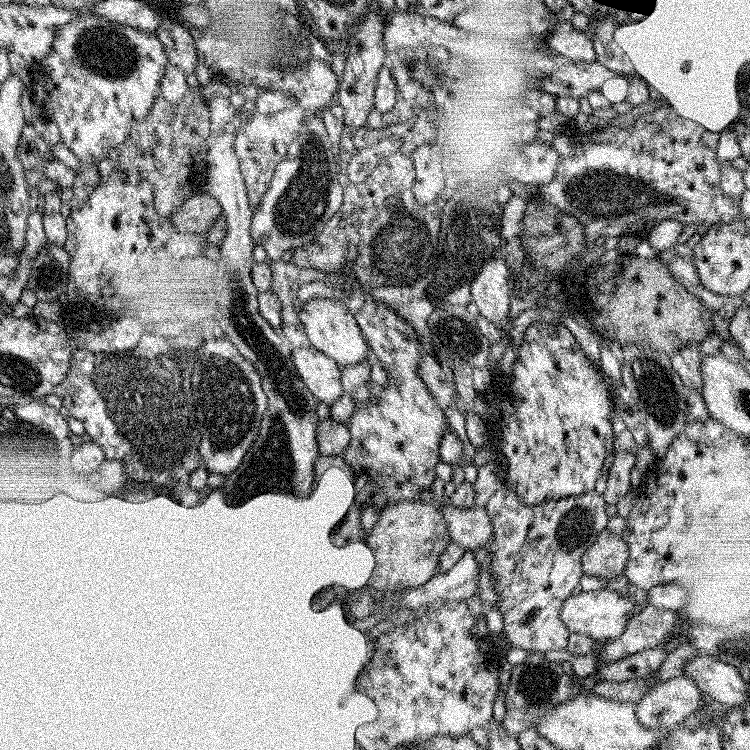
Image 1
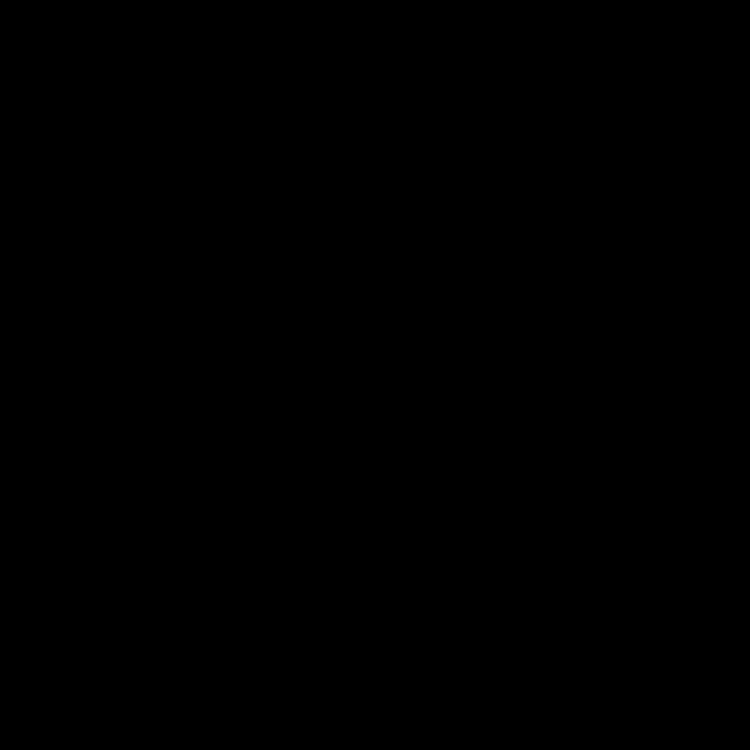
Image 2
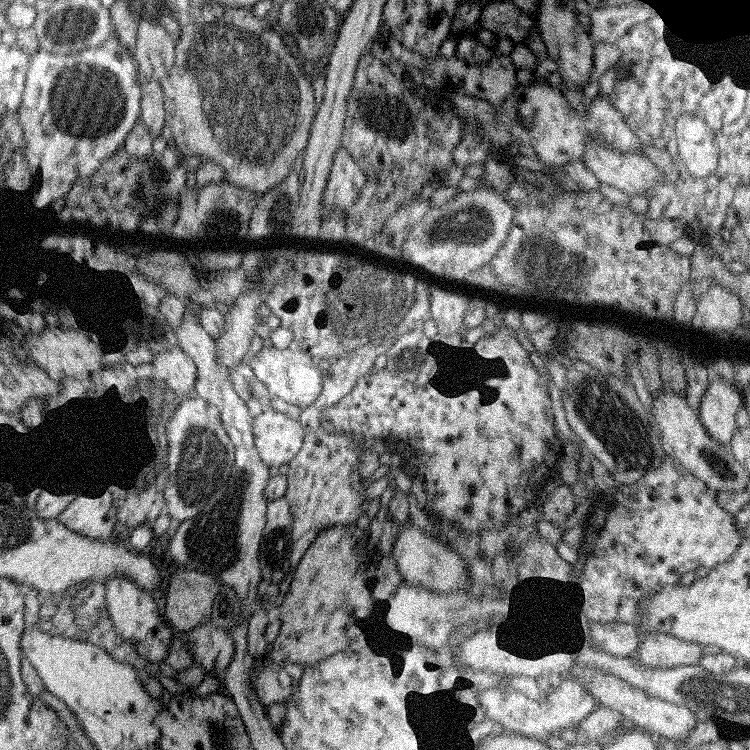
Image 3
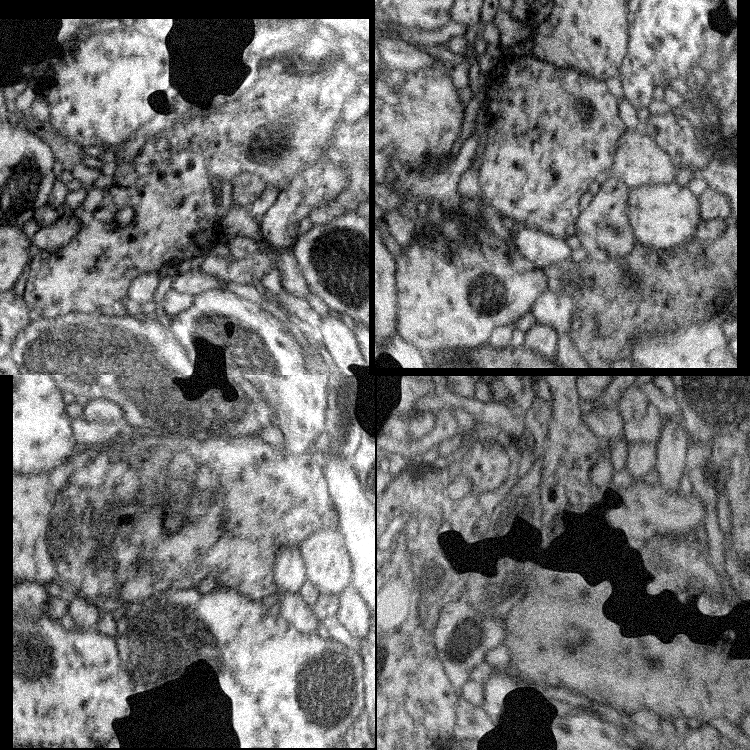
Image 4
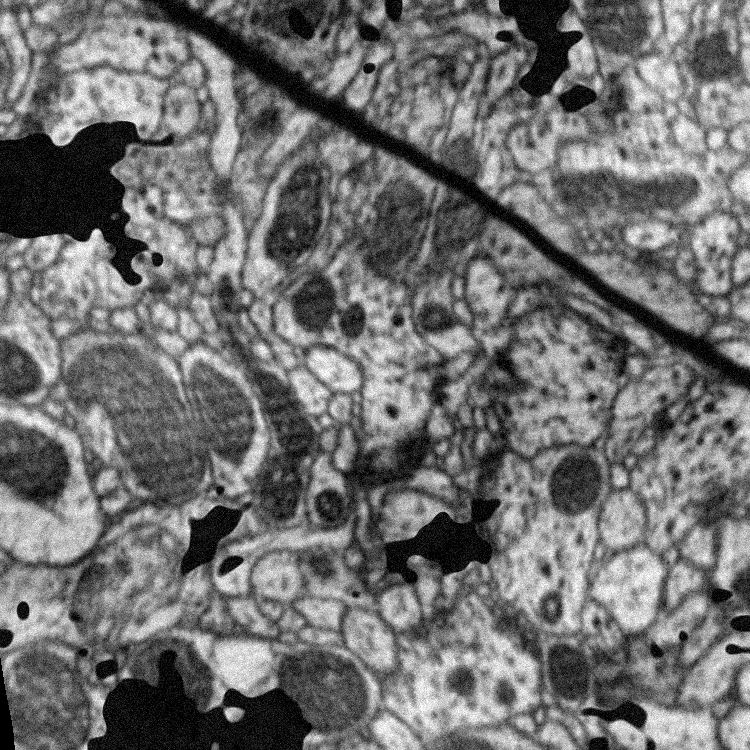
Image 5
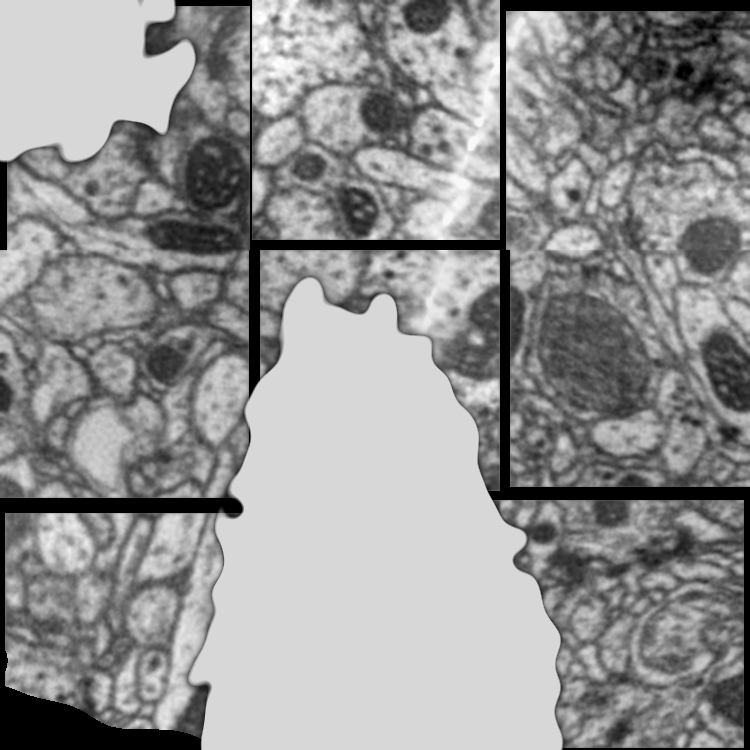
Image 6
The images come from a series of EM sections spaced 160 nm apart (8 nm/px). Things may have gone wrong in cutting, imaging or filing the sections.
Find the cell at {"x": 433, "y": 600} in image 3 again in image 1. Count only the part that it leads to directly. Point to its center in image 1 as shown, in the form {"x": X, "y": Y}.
{"x": 458, "y": 583}

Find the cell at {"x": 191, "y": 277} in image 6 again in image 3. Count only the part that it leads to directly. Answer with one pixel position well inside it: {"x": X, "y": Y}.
{"x": 275, "y": 685}

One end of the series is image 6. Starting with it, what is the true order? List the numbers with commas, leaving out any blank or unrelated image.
6, 3, 1, 5, 4

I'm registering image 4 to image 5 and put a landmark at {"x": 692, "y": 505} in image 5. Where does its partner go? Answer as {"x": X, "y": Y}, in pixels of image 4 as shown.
{"x": 704, "y": 157}

